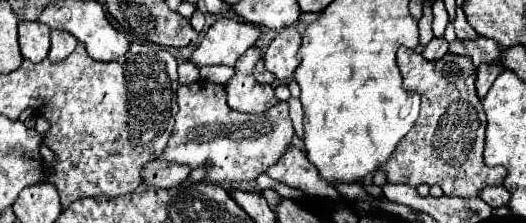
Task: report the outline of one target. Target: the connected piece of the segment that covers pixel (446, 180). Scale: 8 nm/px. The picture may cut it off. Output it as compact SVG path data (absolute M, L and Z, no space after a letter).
M401 46L397 50L397 66L405 90L421 96L421 112L389 160L381 164L381 170L387 174L387 182L407 184L413 188L419 184L437 184L445 196L459 198L477 196L485 184L501 184L505 168L489 168L483 164L487 120L483 104L473 88L473 80L477 78L473 64L469 64L465 56L453 56L451 52L445 54L445 60L429 62L415 50Z

